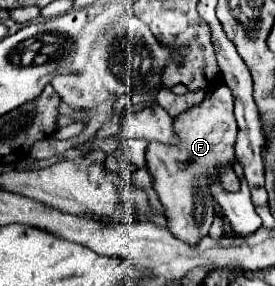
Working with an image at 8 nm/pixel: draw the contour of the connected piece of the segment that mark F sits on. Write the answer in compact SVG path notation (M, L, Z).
M225 84L209 88L201 104L173 118L177 142L147 144L147 170L153 176L153 190L159 194L161 204L167 210L169 232L187 244L197 244L201 236L209 234L209 226L215 218L215 198L211 194L211 182L219 182L221 170L231 168L235 162L235 134L237 124L233 116L233 96Z

